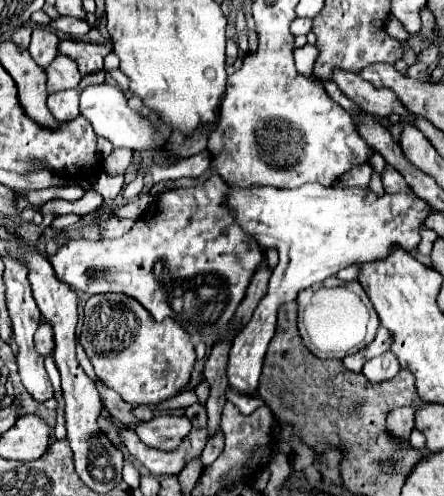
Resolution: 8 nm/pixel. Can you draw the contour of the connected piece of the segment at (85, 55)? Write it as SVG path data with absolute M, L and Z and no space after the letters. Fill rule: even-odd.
M63 39L59 43L59 53L71 57L81 75L101 71L103 69L103 59L113 51L113 43L83 43L83 41L71 41Z

